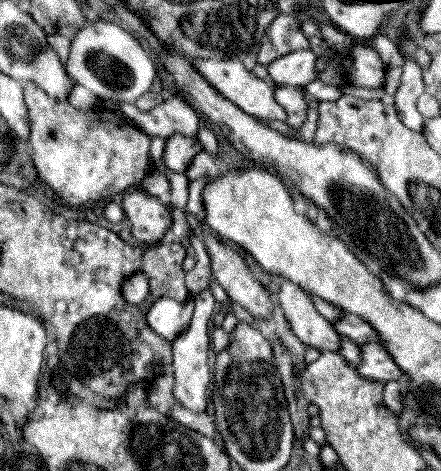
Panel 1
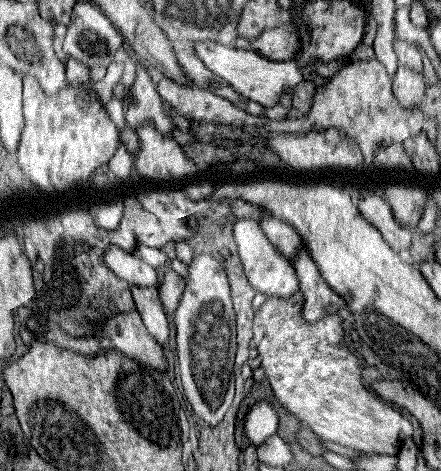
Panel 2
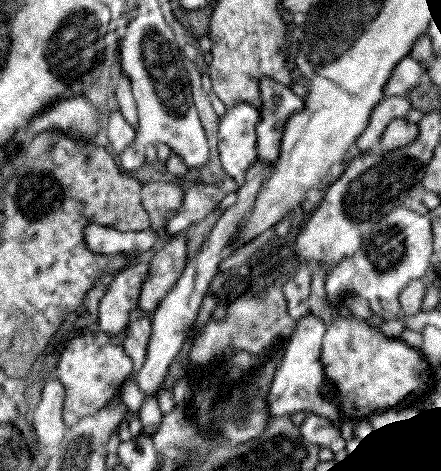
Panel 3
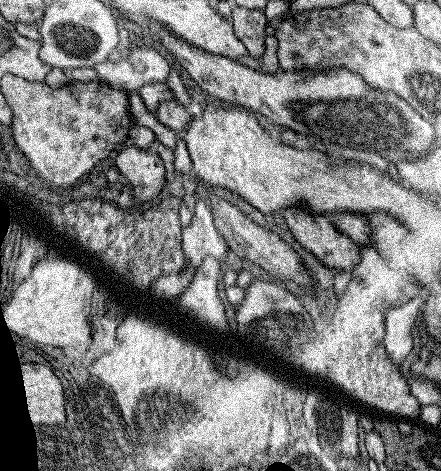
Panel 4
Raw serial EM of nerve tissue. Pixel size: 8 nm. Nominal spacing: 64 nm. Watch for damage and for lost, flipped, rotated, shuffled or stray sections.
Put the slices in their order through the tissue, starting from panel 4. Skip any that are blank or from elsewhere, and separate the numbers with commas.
4, 1, 2, 3

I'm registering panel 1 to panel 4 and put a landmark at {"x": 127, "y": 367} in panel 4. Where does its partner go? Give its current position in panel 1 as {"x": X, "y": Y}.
{"x": 60, "y": 437}

